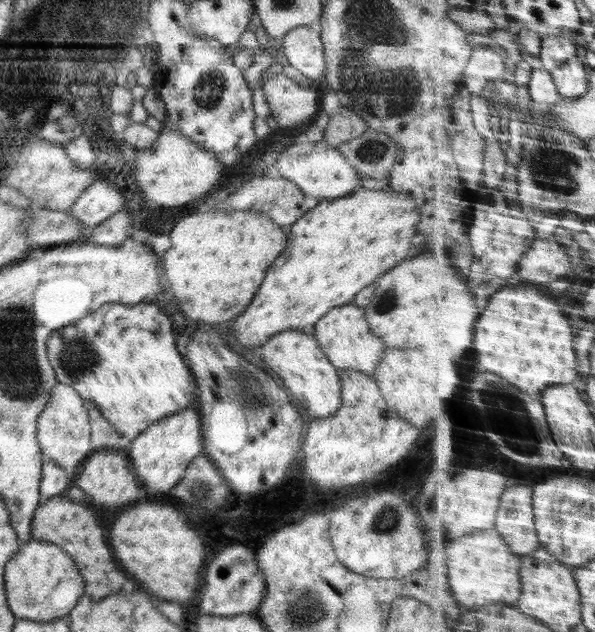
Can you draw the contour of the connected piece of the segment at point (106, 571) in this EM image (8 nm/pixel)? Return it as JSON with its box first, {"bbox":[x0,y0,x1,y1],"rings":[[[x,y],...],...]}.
{"bbox":[30,495,131,601],"rings":[[[64,495],[53,496],[38,506],[32,517],[30,529],[30,535],[34,540],[52,542],[68,553],[82,575],[84,593],[94,601],[100,601],[112,593],[118,594],[131,586],[130,575],[124,575],[118,569],[118,561],[111,546],[106,543],[106,535],[98,522],[96,509],[90,504],[75,503]]]}

